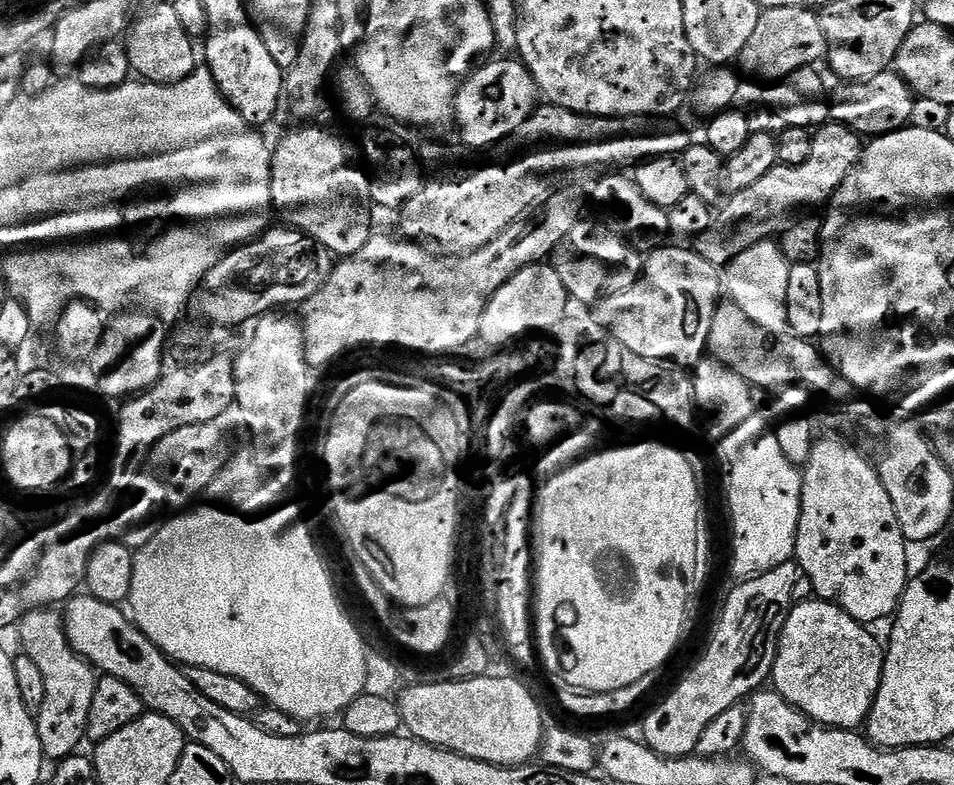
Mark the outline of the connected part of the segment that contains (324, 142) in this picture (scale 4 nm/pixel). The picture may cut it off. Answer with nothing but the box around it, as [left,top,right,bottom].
[272,127,374,257]

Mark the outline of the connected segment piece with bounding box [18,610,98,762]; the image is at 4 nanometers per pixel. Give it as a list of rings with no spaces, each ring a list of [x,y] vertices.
[[[59,611],[32,612],[20,621],[19,632],[20,644],[24,647],[21,648],[23,655],[28,656],[34,666],[38,666],[46,685],[46,699],[34,716],[38,738],[42,742],[45,757],[49,761],[59,762],[73,755],[80,743],[85,743],[90,701],[94,698],[98,673],[70,646]]]

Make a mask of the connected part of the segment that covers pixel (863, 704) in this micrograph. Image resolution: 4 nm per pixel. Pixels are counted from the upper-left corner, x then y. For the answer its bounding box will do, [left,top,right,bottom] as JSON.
[771,598,885,729]

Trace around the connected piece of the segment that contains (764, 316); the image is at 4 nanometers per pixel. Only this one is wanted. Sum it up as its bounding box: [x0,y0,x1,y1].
[722,239,792,334]

